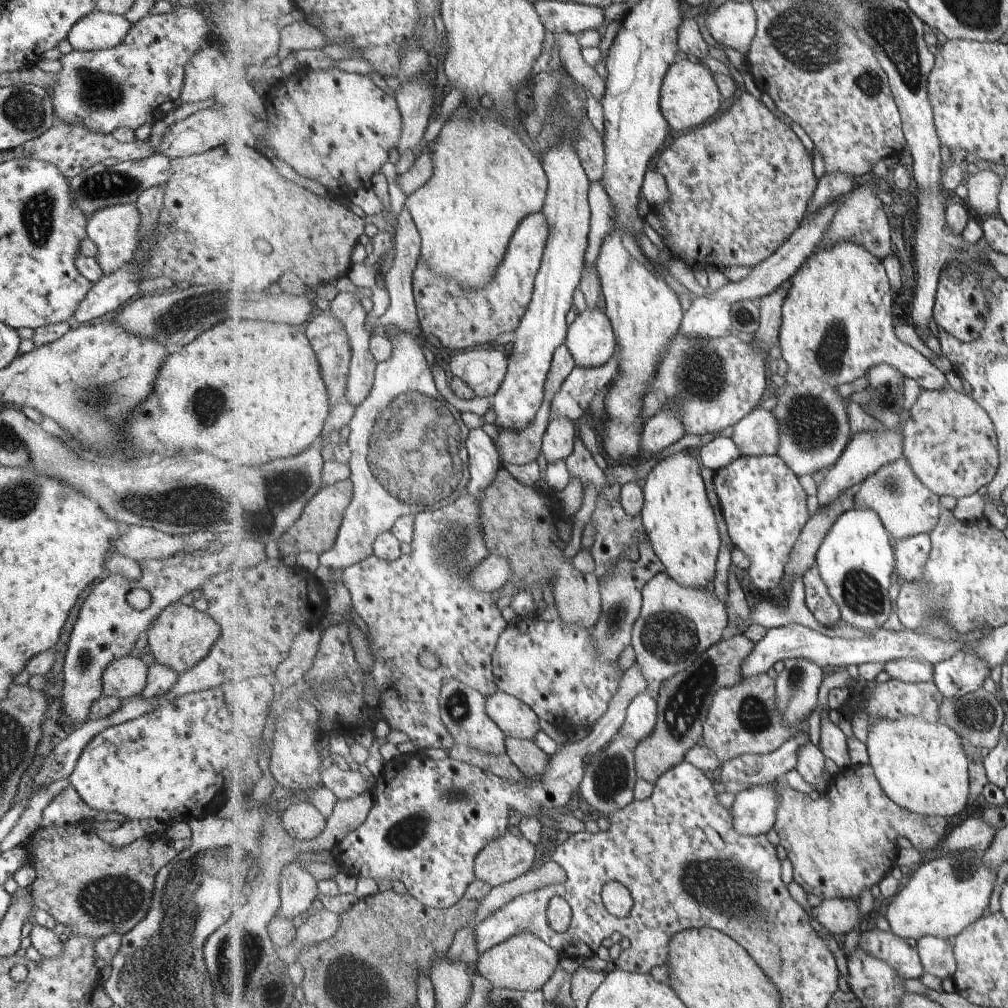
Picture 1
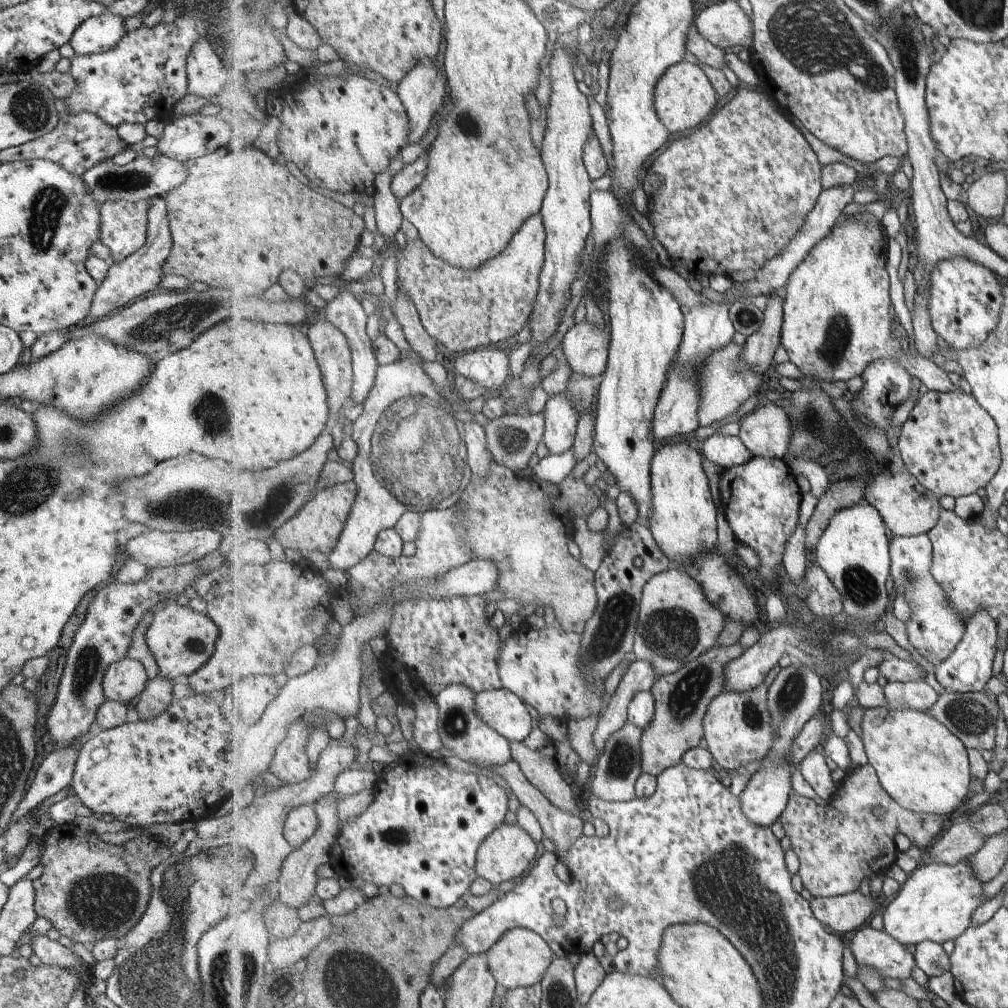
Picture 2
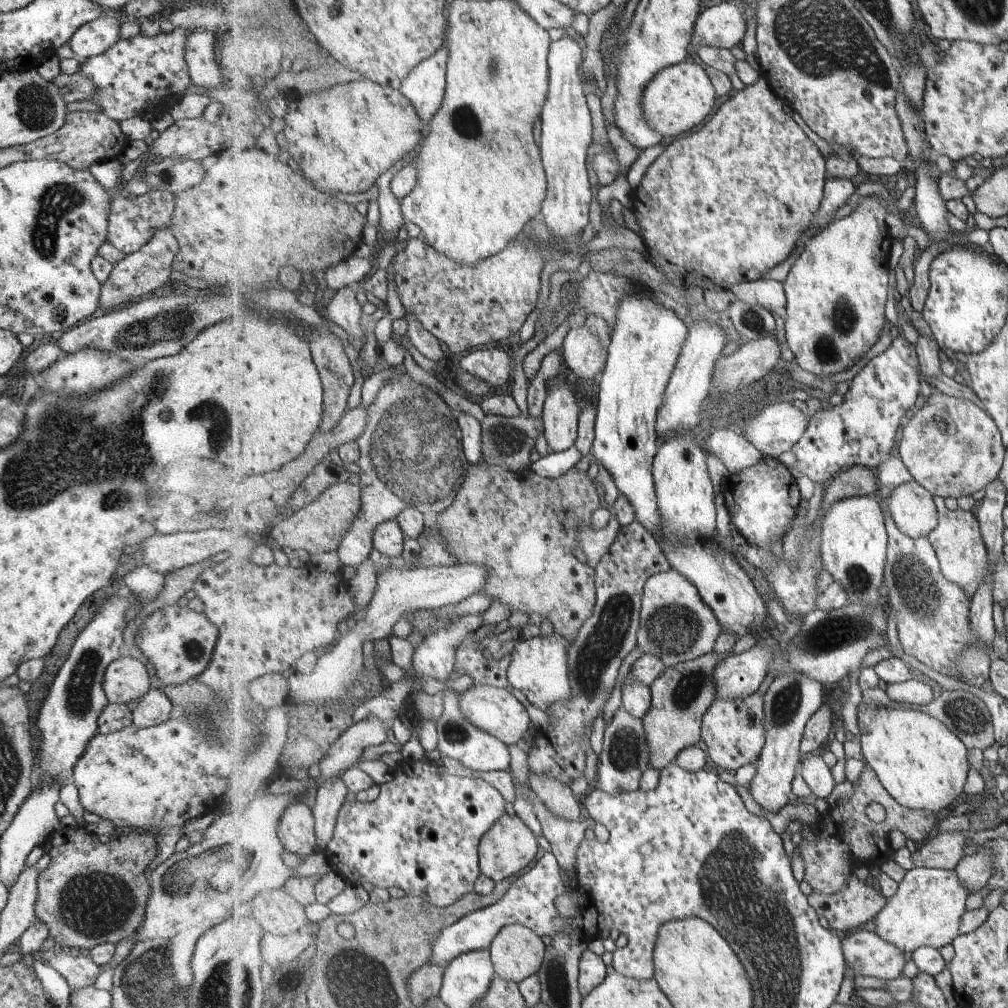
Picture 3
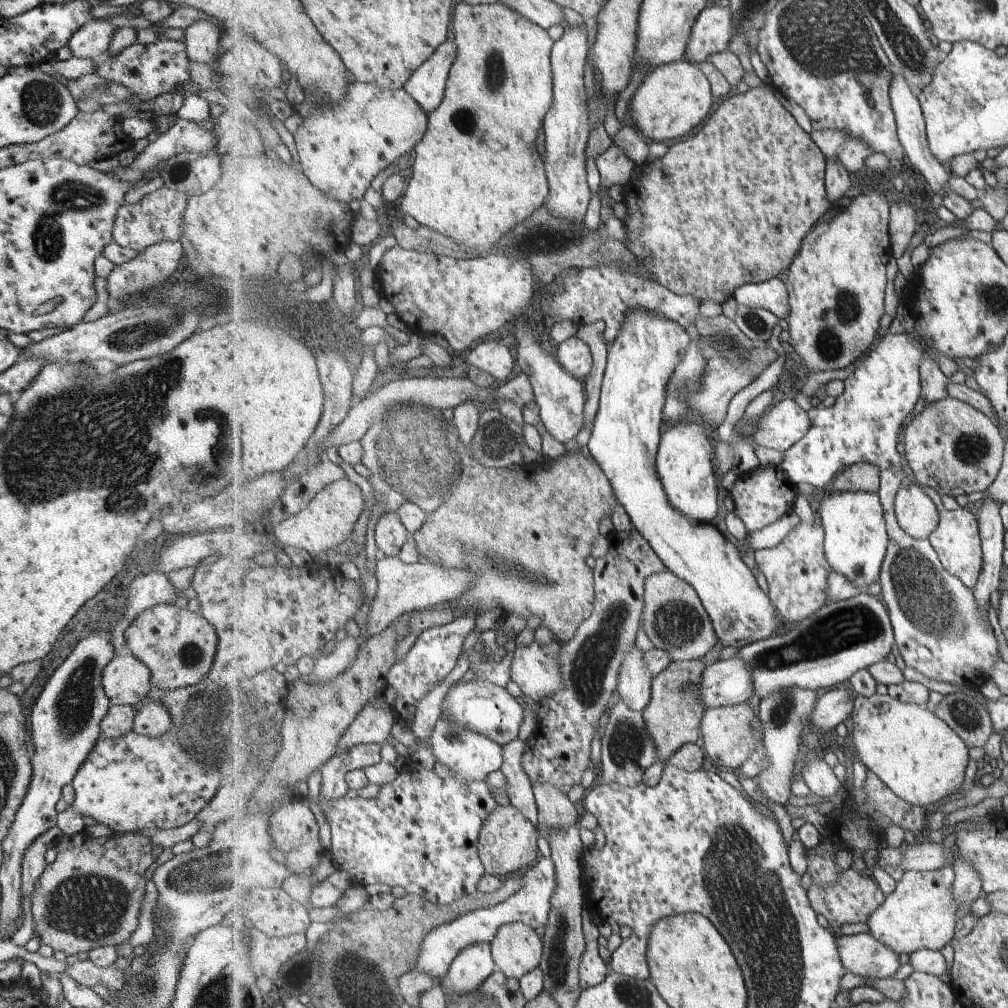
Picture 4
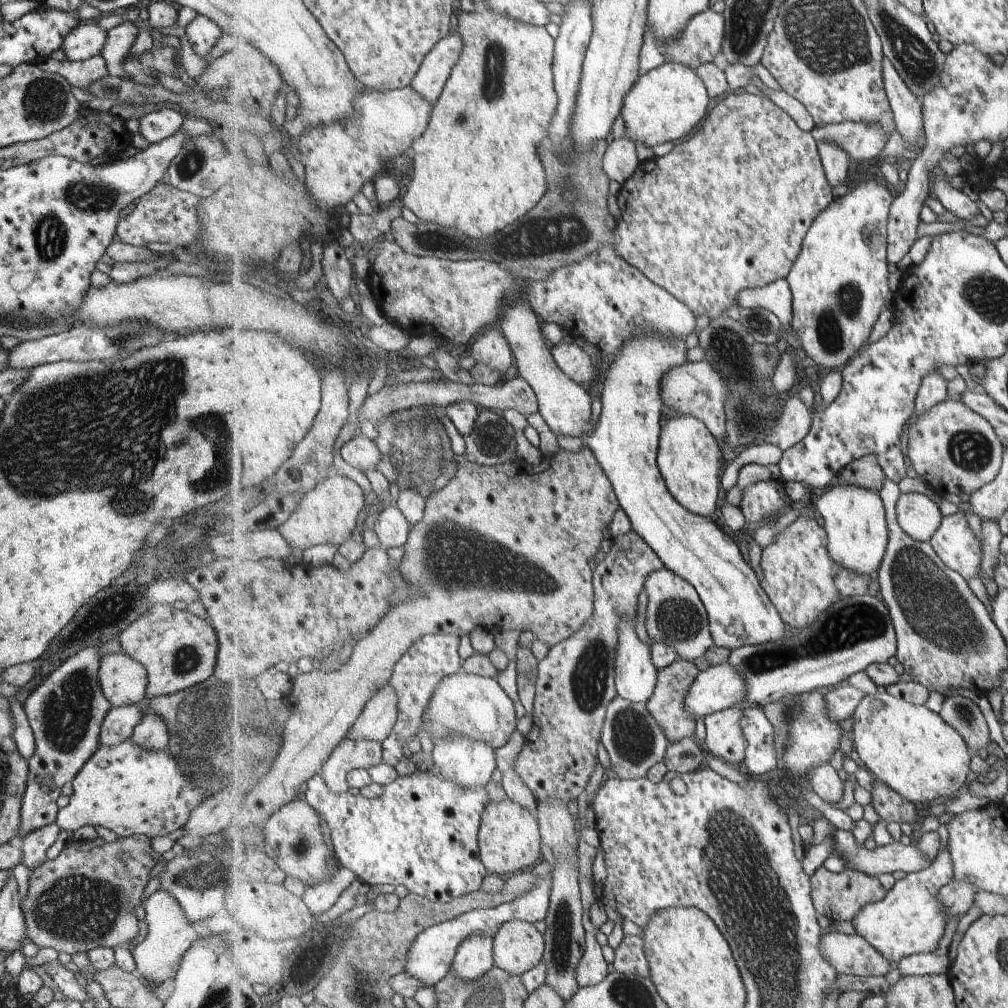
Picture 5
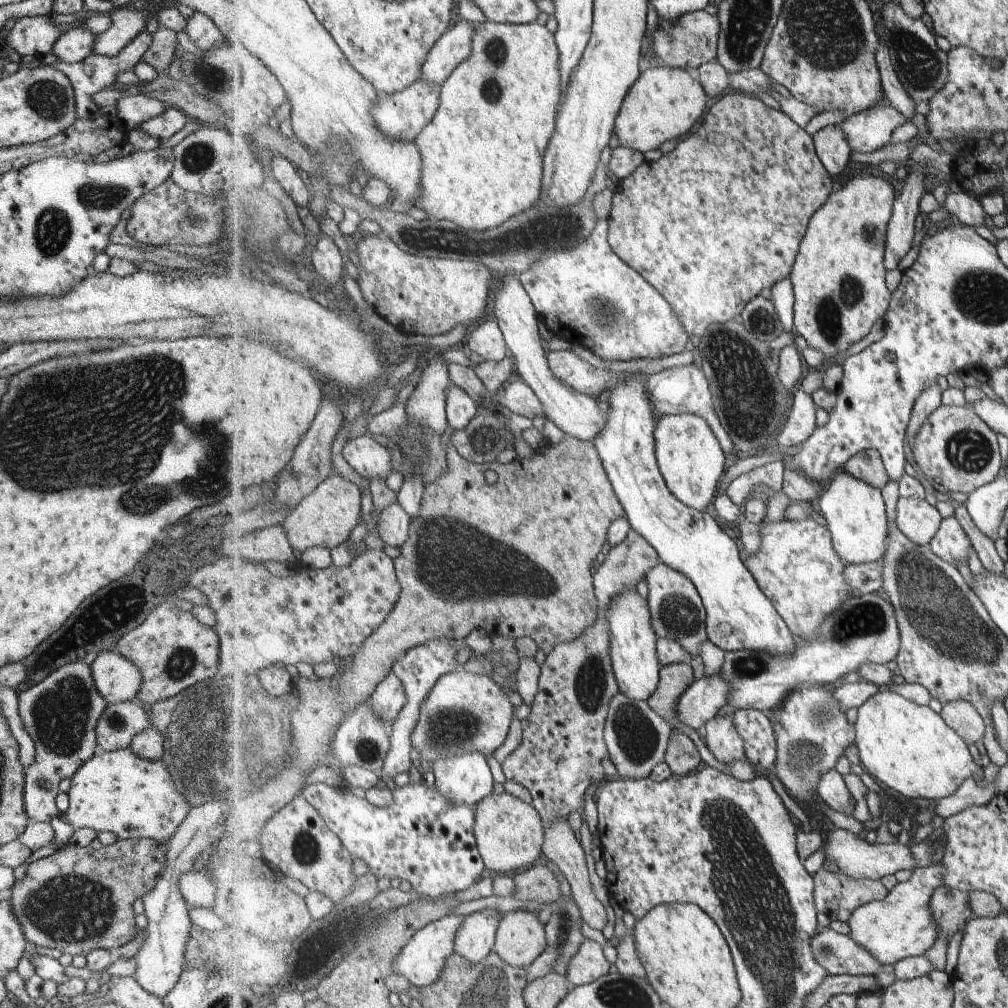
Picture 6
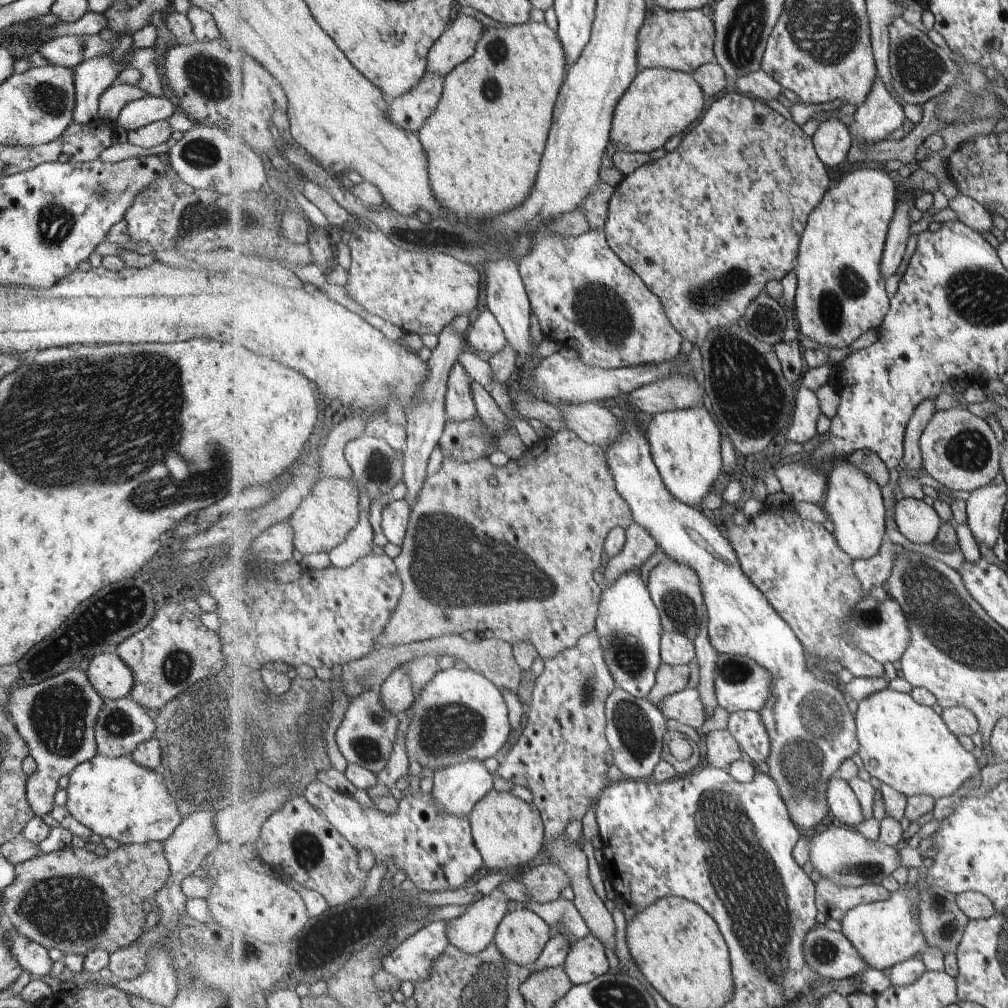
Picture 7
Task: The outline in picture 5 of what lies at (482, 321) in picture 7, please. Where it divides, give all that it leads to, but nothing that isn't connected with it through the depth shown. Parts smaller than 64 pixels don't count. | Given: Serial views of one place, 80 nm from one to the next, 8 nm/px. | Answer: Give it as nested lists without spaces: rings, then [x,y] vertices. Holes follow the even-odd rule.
[[[493,325],[475,336],[471,356],[477,363],[486,364],[504,374],[509,370],[514,352],[499,325]]]

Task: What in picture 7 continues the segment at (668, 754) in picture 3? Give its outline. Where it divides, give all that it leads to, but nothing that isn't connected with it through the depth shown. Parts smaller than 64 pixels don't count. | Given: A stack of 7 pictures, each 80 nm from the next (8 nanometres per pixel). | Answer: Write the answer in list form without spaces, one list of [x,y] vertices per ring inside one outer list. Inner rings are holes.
[[[663,663],[658,670],[657,684],[647,698],[657,706],[665,698],[679,691],[684,691],[691,678],[688,665],[672,665]]]

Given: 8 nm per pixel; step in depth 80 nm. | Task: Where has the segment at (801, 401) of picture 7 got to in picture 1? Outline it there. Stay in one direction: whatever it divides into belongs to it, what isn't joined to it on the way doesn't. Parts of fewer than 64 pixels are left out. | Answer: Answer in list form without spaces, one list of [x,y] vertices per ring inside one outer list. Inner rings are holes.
[[[759,406],[734,426],[732,439],[748,457],[777,455],[780,426],[776,414]]]

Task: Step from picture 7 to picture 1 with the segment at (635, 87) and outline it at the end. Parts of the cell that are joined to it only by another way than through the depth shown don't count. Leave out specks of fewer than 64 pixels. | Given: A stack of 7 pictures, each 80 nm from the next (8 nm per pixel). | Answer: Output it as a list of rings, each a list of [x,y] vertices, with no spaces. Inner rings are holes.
[[[681,57],[667,71],[662,85],[662,111],[666,116],[670,128],[683,132],[687,128],[695,128],[711,120],[721,108],[722,94],[711,72],[701,64],[691,64],[686,58]]]

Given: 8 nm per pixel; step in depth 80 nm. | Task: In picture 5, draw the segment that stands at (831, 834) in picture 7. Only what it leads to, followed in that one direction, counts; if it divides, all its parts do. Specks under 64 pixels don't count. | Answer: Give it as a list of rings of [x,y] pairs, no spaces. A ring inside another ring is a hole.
[[[843,829],[836,830],[833,837],[833,844],[833,853],[840,856],[841,860],[843,860],[843,863],[846,864],[848,868],[861,871],[872,877],[880,877],[885,873],[893,874],[893,872],[897,872],[897,870],[903,870],[903,872],[906,873],[914,873],[927,868],[932,862],[927,860],[927,856],[917,848],[917,845],[905,845],[899,841],[869,850],[869,848],[865,848],[866,843],[859,845],[859,842],[855,840],[855,836],[853,836],[853,832]]]

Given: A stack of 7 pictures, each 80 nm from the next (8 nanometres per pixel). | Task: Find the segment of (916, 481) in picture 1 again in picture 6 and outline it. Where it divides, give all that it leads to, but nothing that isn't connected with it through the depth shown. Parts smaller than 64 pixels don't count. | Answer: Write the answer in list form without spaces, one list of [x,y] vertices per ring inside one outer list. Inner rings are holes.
[[[915,495],[900,497],[896,504],[895,524],[901,532],[915,544],[929,544],[939,532],[944,519],[936,505]]]

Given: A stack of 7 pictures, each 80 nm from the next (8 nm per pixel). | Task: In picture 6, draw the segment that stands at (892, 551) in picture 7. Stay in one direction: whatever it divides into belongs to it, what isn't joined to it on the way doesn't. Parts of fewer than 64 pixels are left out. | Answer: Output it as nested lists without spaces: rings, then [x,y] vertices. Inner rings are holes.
[[[884,558],[872,563],[849,564],[846,579],[856,594],[881,592],[884,585]]]

